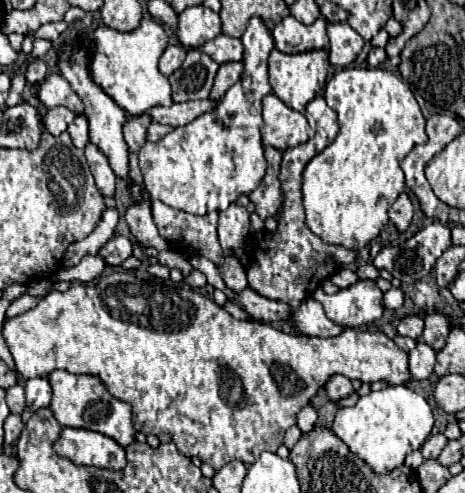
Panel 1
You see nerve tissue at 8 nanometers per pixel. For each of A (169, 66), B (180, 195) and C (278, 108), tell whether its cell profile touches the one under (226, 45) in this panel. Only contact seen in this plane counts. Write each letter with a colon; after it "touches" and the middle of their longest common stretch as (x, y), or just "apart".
A: apart
B: touches (243, 49)
C: apart

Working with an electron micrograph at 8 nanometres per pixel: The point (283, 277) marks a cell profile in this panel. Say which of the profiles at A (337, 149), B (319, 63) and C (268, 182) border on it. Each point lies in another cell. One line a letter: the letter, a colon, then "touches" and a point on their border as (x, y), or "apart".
A: touches (302, 180)
B: touches (311, 100)
C: touches (280, 184)

